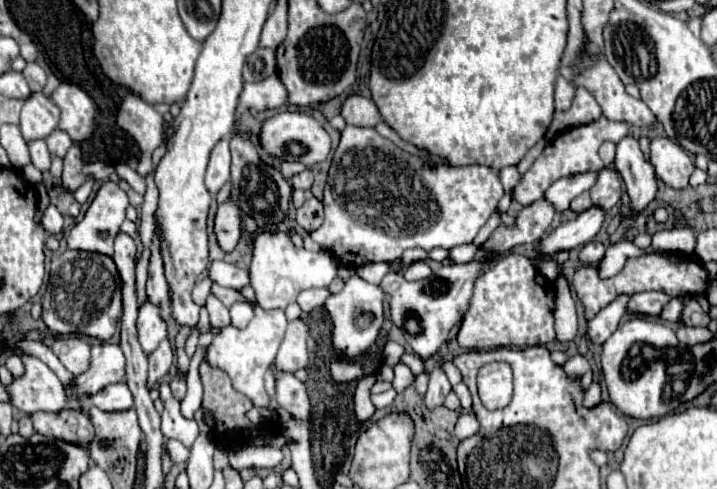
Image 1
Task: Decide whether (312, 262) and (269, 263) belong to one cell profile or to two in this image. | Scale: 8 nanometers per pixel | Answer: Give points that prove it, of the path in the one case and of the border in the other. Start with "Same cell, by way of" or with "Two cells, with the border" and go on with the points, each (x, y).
Same cell, by way of (293, 270)

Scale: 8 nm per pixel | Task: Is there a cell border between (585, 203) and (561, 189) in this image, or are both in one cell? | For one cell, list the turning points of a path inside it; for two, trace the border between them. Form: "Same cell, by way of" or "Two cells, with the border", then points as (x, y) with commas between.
Two cells, with the border (570, 211), (571, 201), (575, 199), (575, 197), (581, 195), (581, 193), (589, 192)

